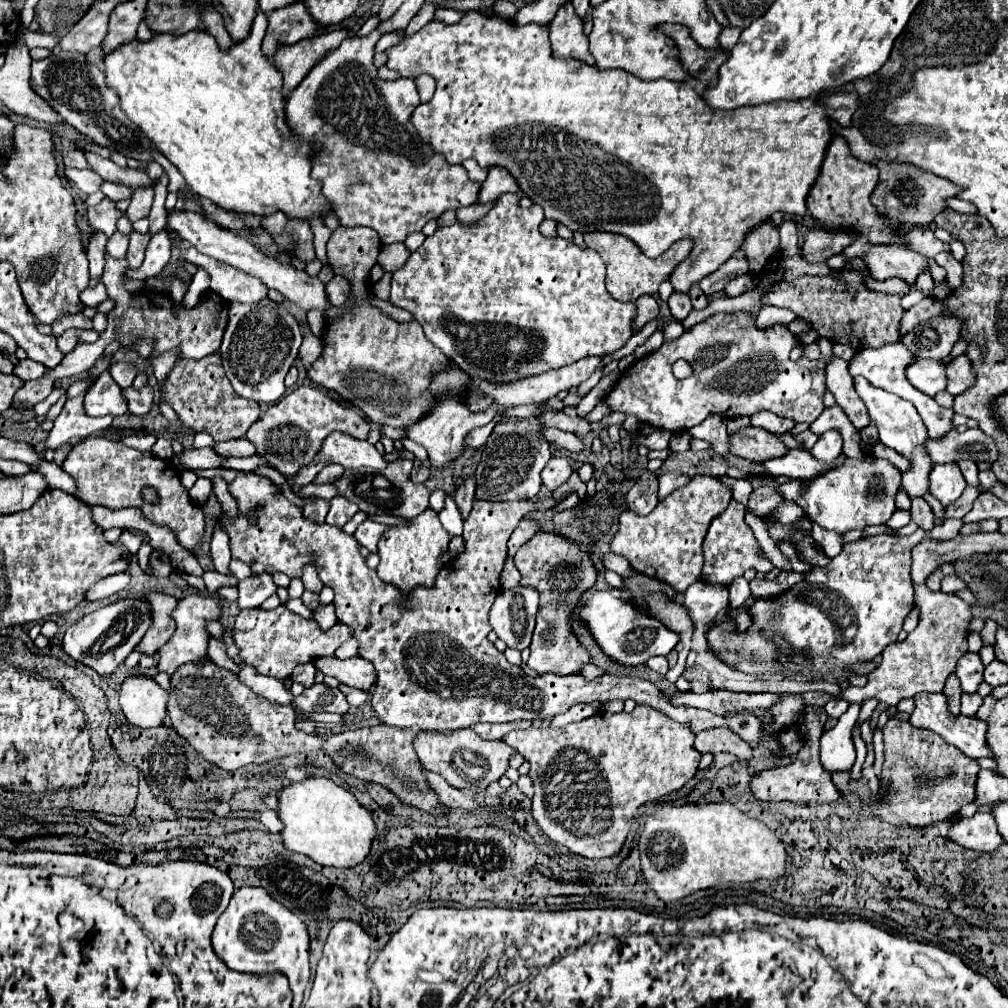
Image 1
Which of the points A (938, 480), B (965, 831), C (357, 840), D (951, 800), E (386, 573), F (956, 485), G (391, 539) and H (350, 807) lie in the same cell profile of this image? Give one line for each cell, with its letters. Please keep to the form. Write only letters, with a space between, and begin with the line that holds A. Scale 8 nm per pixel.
A F
B
C H
D
E G

